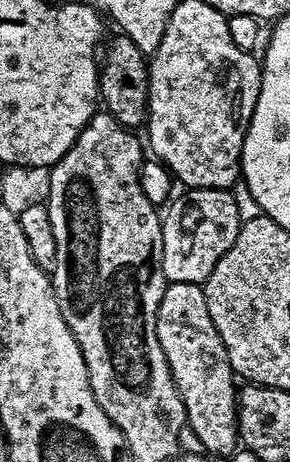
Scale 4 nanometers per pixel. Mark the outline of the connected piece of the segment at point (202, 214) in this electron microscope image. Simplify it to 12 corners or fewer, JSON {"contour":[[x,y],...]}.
{"contour":[[186,188],[162,216],[162,269],[200,284],[242,225],[233,191]]}

